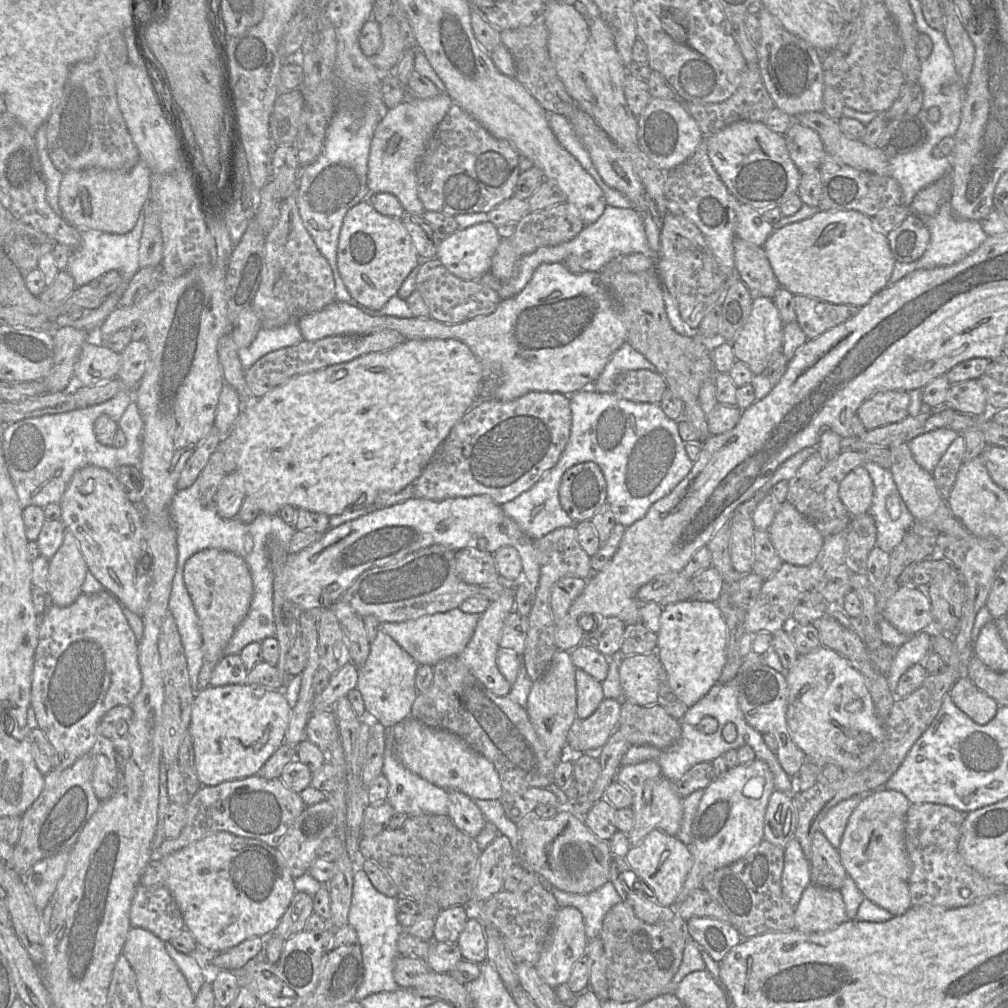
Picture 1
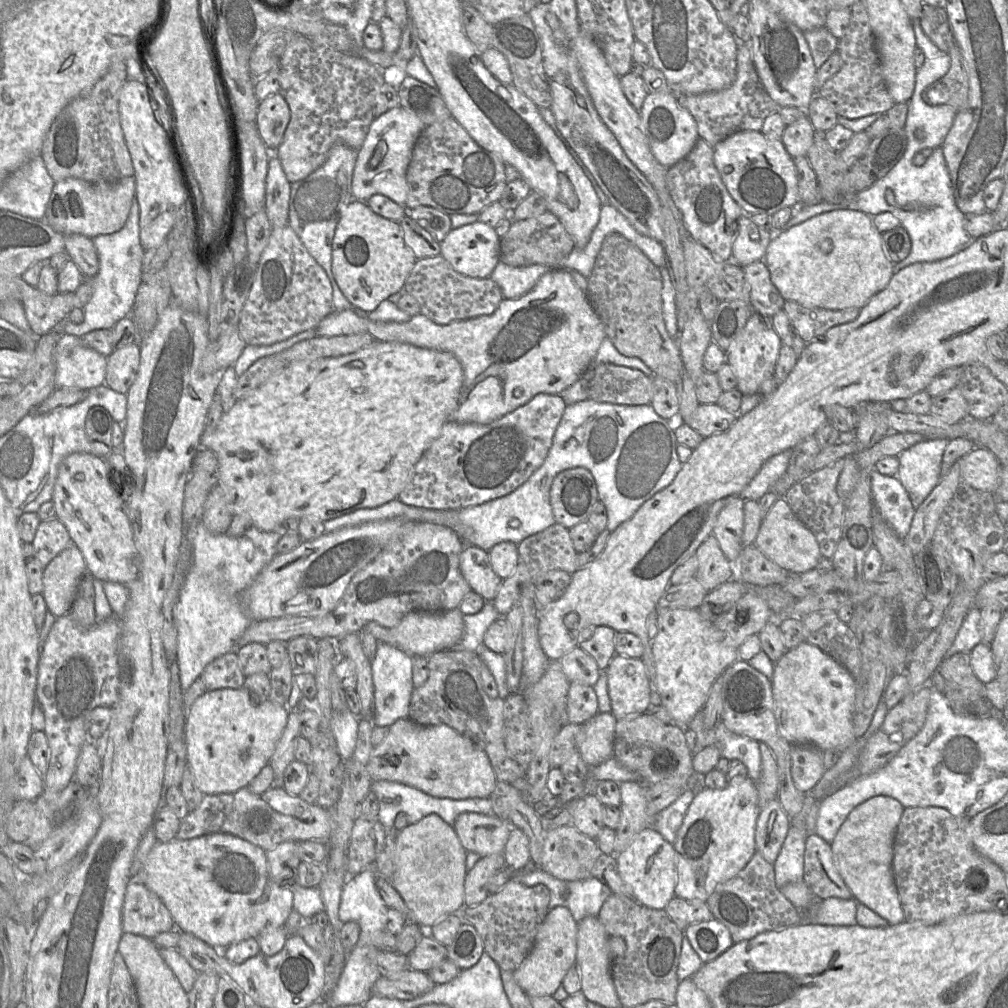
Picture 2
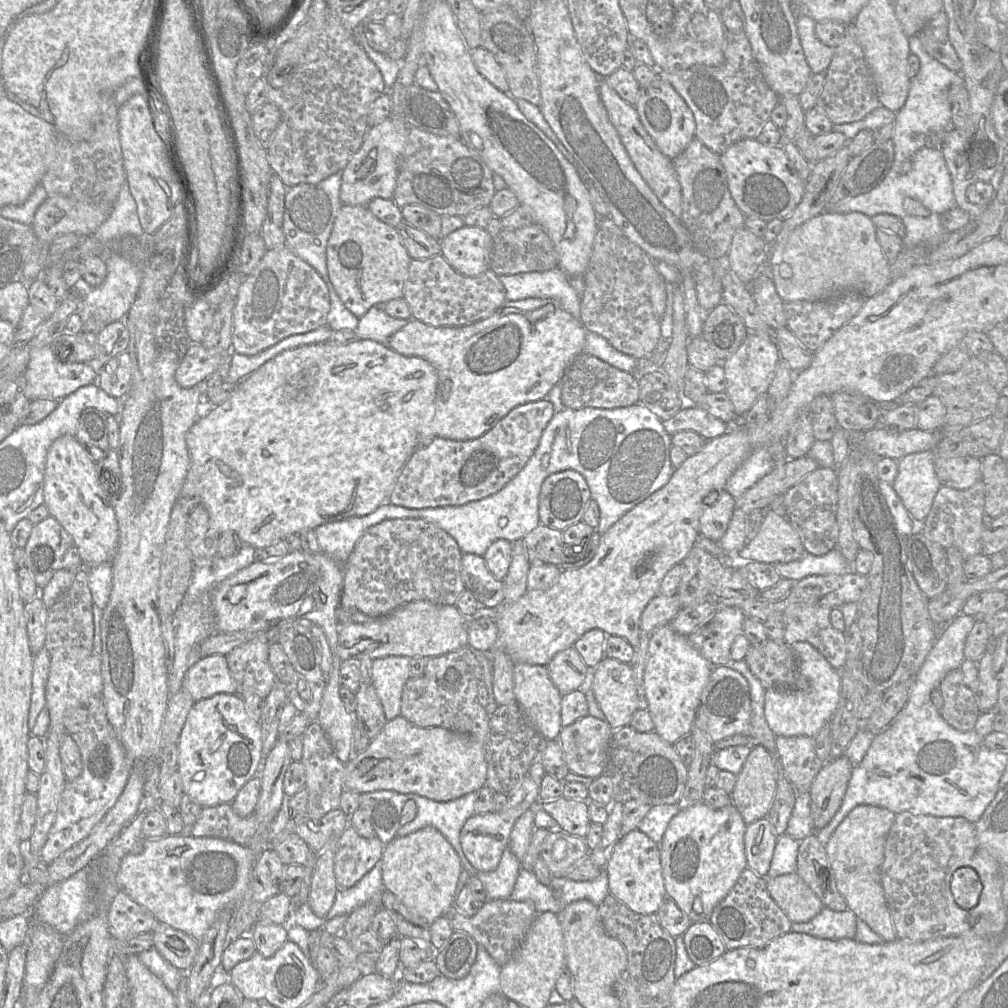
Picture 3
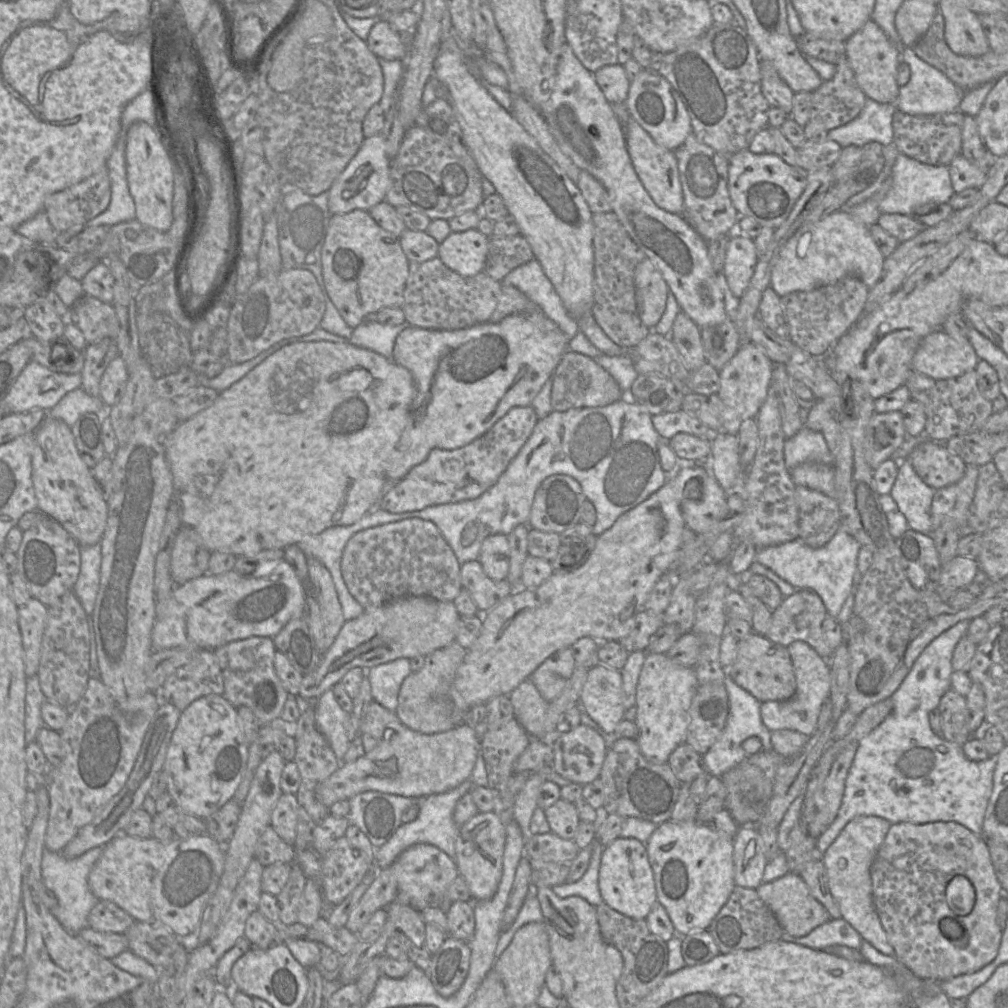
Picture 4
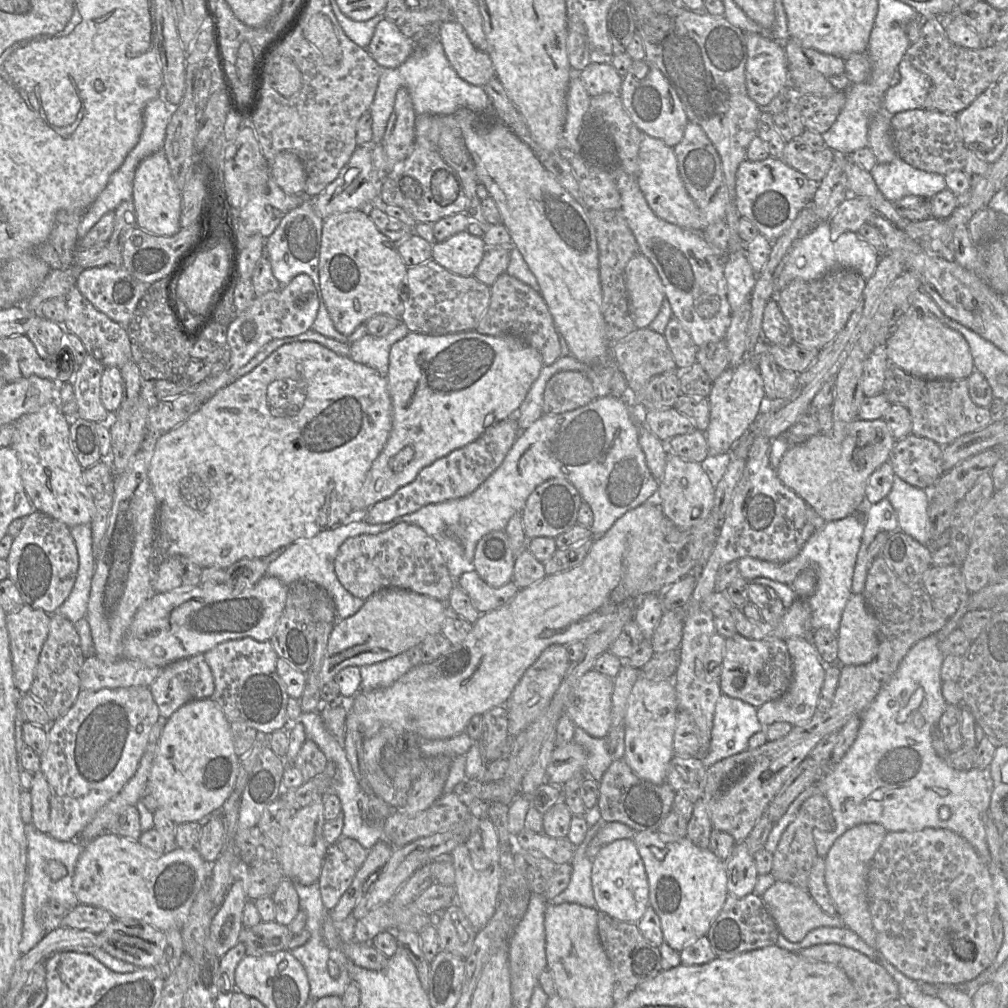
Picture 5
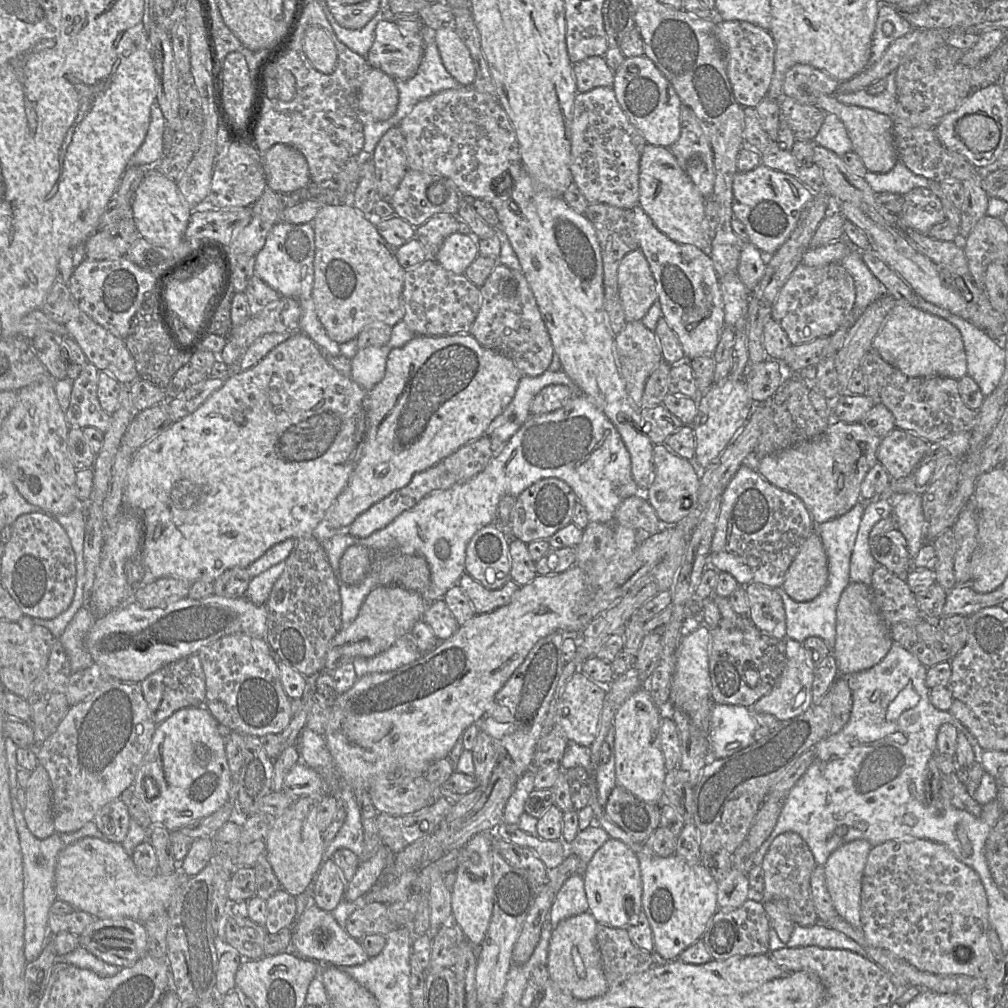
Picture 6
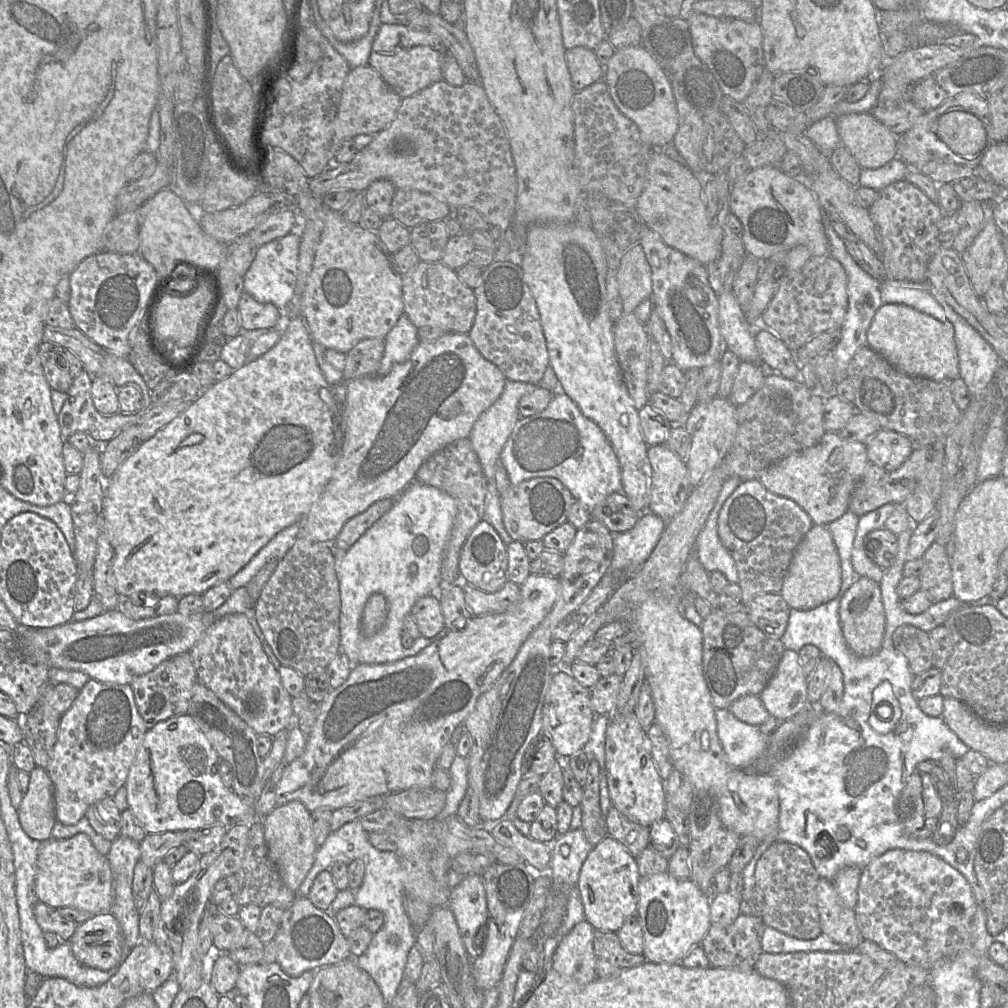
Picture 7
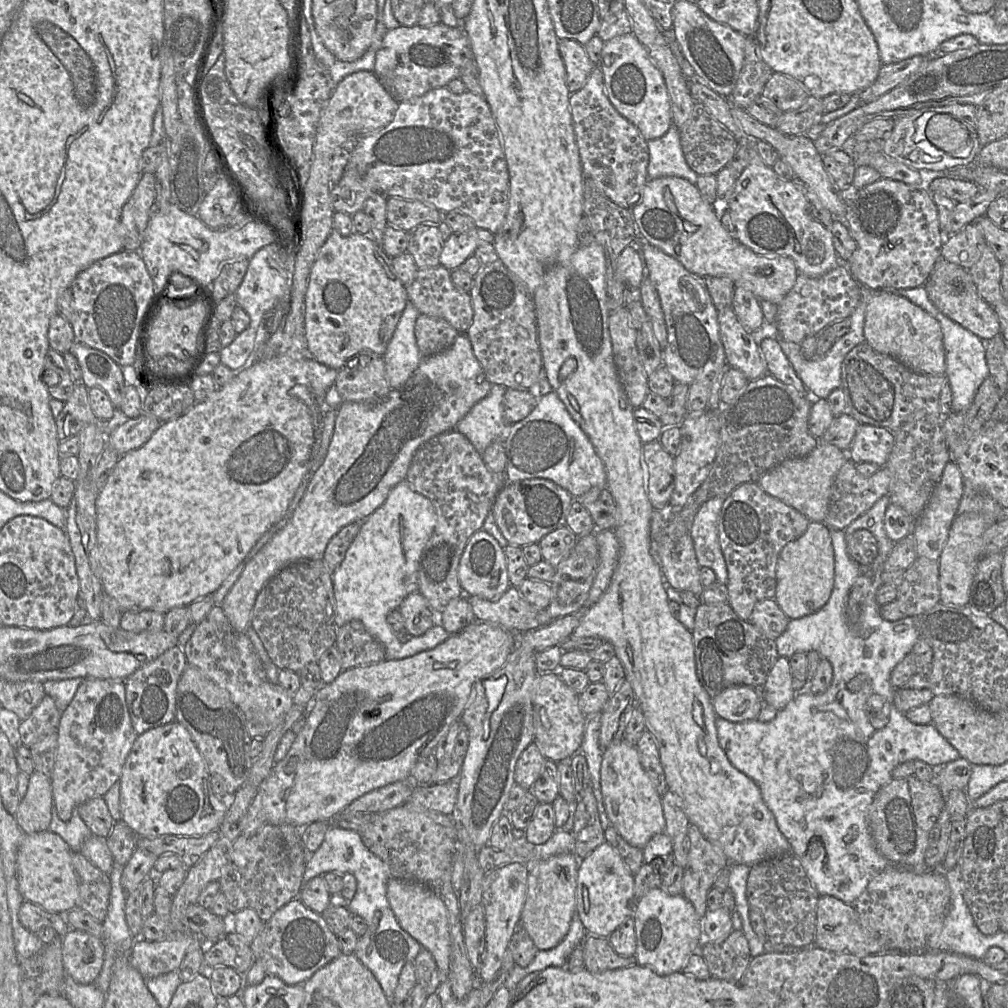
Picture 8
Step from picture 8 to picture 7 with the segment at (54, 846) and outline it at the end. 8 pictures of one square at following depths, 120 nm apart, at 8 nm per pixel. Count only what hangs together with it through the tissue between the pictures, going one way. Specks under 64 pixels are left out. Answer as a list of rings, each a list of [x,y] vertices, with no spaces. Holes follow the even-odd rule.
[[[84,833],[43,841],[37,858],[35,893],[39,902],[55,909],[71,907],[91,915],[109,913],[114,890],[108,859],[95,849]]]

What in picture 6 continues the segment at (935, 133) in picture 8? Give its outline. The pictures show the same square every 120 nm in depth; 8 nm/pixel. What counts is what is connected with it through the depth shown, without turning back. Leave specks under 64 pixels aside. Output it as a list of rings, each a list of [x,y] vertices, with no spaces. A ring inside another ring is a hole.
[[[968,114],[960,118],[955,132],[966,147],[974,153],[993,150],[998,142],[1000,131],[990,117],[983,114]]]

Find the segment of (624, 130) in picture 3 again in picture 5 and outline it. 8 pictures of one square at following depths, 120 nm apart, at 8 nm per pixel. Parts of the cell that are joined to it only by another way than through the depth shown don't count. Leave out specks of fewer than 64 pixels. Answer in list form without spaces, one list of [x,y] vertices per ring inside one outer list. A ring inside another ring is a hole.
[[[643,132],[638,153],[637,181],[649,207],[656,216],[679,227],[702,232],[703,216],[680,178],[673,148]]]

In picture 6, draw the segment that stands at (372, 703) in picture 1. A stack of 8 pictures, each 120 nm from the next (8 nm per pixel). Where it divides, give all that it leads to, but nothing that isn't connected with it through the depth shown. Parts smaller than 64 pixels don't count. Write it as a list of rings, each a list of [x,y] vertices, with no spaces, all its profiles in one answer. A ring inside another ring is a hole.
[[[407,633],[396,640],[396,642],[387,650],[381,652],[380,654],[373,656],[373,657],[357,657],[353,660],[353,665],[355,669],[355,673],[357,679],[360,677],[365,676],[366,674],[370,673],[382,673],[382,672],[389,672],[398,669],[399,667],[409,664],[413,662],[415,659],[422,656],[423,653],[421,651],[410,651],[408,648],[409,644],[413,644],[413,637],[410,633]]]

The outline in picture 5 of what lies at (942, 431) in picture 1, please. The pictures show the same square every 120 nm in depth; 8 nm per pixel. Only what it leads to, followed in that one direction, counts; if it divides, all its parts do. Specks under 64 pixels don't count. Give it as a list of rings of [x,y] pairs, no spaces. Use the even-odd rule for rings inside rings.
[[[896,475],[892,488],[886,497],[897,514],[900,530],[921,544],[930,543],[930,523],[927,513],[930,497],[931,493],[929,490],[910,485]]]

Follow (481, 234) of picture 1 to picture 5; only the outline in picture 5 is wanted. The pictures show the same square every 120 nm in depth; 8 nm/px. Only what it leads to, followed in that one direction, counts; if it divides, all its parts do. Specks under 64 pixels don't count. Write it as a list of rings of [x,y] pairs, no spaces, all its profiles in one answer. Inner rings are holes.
[[[462,231],[432,245],[432,259],[446,270],[469,277],[474,275],[487,246],[482,237]]]

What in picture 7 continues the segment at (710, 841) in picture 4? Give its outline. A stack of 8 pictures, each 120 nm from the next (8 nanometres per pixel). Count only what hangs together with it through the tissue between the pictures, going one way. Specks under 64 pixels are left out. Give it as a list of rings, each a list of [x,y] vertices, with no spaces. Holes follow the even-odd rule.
[[[667,871],[640,877],[637,914],[644,935],[643,955],[646,960],[652,963],[681,963],[693,947],[701,945],[711,926],[710,901],[711,898],[703,893],[692,880],[678,880]]]

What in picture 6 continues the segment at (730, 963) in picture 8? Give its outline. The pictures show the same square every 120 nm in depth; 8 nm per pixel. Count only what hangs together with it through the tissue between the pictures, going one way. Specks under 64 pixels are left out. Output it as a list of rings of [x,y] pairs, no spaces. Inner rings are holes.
[[[747,899],[734,910],[717,910],[709,920],[702,939],[712,959],[715,960],[726,960],[733,956],[769,954],[770,928],[764,903]]]

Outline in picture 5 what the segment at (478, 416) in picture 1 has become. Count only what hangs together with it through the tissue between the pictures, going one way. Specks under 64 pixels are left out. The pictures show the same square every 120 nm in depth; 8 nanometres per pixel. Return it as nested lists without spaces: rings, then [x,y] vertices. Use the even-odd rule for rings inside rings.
[[[515,417],[497,423],[476,441],[424,467],[412,482],[369,508],[363,520],[369,524],[388,523],[397,517],[416,512],[425,505],[468,496],[499,468],[519,434],[520,428]]]

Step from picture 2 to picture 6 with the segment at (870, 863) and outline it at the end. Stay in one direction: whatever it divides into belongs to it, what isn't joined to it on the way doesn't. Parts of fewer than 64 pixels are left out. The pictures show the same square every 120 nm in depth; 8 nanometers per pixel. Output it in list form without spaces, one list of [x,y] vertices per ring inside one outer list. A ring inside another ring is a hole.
[[[863,839],[847,842],[835,849],[824,865],[826,885],[838,915],[861,929],[862,877],[872,845]]]

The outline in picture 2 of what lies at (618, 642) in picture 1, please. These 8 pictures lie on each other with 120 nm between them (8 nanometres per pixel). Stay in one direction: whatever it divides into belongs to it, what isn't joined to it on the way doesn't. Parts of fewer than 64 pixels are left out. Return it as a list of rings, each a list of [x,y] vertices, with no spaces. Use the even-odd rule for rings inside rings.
[[[597,626],[590,638],[580,637],[578,647],[595,659],[600,670],[605,670],[616,655],[615,634],[608,626]]]

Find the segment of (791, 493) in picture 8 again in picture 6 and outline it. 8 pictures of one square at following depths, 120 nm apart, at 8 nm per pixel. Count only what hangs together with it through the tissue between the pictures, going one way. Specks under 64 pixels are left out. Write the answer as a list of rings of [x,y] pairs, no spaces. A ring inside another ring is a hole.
[[[833,420],[818,437],[761,458],[757,471],[772,485],[797,496],[818,525],[847,513],[861,501],[861,484],[868,471],[878,463],[876,452],[880,442],[881,438],[871,434],[860,422]]]

